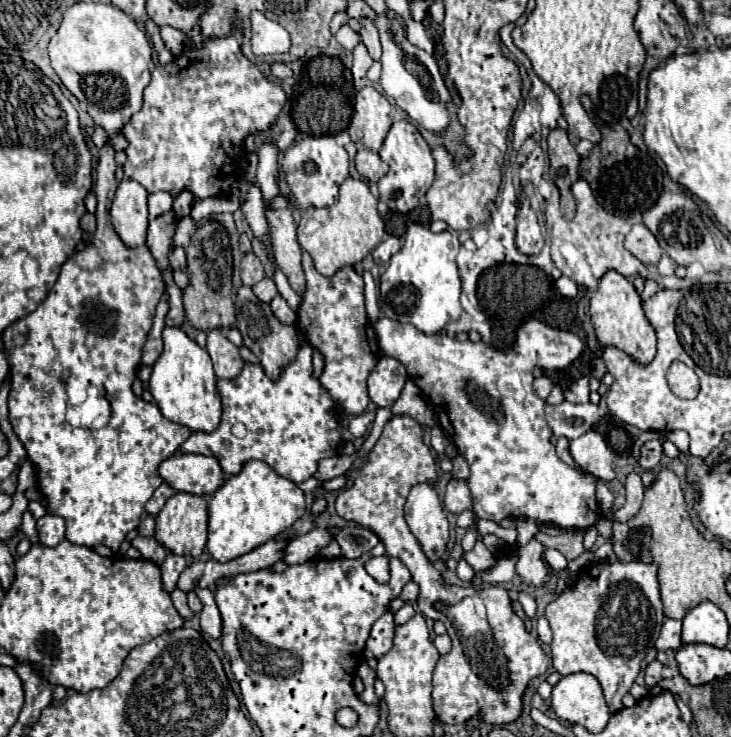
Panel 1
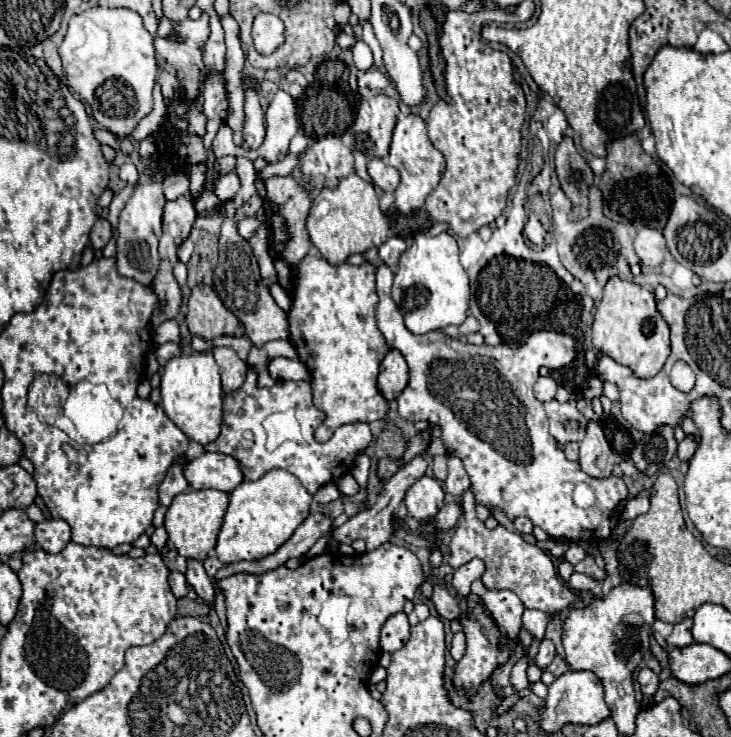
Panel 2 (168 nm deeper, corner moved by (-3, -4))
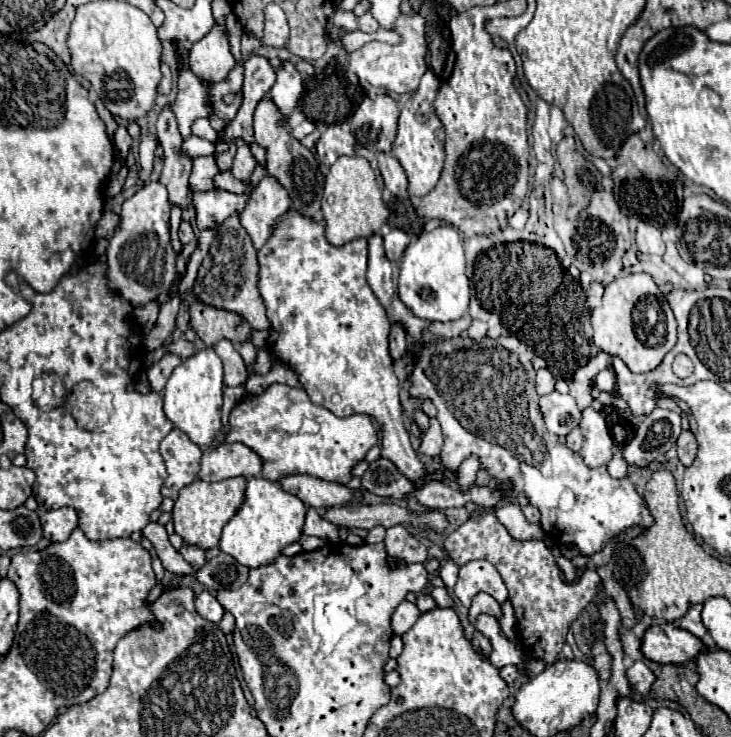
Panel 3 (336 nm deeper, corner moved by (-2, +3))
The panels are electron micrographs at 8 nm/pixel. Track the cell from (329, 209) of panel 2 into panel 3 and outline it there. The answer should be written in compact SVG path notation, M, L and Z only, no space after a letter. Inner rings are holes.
M339 156L331 166L325 179L321 210L327 222L327 240L335 246L377 234L391 214L381 200L381 188L377 186L373 168L361 156Z

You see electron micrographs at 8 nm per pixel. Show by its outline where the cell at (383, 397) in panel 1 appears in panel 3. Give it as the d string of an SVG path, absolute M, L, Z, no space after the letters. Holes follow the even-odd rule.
M395 322L391 326L391 336L389 336L389 350L391 350L391 356L393 360L399 360L405 356L407 352L407 332L403 328L403 324Z

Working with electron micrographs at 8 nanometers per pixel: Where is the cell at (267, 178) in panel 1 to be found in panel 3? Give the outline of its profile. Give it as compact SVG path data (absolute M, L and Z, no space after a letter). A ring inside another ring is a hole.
M283 60L279 70L277 70L277 82L271 88L271 98L277 104L277 108L285 114L291 116L293 108L299 102L299 96L303 92L303 78L297 72L295 64L289 60Z

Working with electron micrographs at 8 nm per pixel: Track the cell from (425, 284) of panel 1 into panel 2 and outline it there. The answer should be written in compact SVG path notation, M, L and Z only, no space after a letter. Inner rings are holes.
M416 233L414 243L400 257L392 285L392 299L404 315L404 323L410 333L424 335L448 325L464 323L468 315L470 285L468 275L458 261L458 253L458 243L450 233L440 233L436 237Z

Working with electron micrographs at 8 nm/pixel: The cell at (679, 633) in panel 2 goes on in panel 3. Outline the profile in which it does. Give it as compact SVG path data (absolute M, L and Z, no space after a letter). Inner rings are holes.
M703 604L691 606L689 612L687 612L687 616L681 618L681 628L687 630L687 632L691 632L693 636L697 636L699 640L703 640L709 648L713 648L713 646L715 646L715 644L713 644L713 638L709 636L707 628L705 628L703 622L701 622L701 610L703 610Z

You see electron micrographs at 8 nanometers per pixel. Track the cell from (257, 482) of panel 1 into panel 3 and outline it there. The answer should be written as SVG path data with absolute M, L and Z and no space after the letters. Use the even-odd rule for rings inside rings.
M251 478L245 490L245 502L239 512L223 528L219 548L247 568L259 568L275 562L281 550L301 538L307 506L293 494L285 492L277 482L267 478Z

